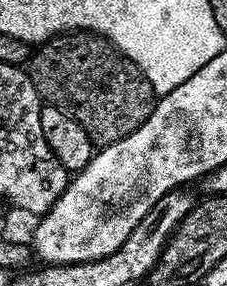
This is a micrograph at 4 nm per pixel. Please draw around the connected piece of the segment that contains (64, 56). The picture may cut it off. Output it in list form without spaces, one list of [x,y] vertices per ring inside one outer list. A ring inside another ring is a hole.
[[[90,38],[63,40],[53,42],[42,52],[34,49],[27,62],[27,73],[42,103],[66,110],[84,128],[97,148],[109,146],[115,140],[123,140],[123,136],[135,132],[135,128],[139,128],[139,124],[151,116],[155,105],[153,86],[143,76],[141,69],[128,56],[120,57],[105,38],[102,42],[93,42]]]

